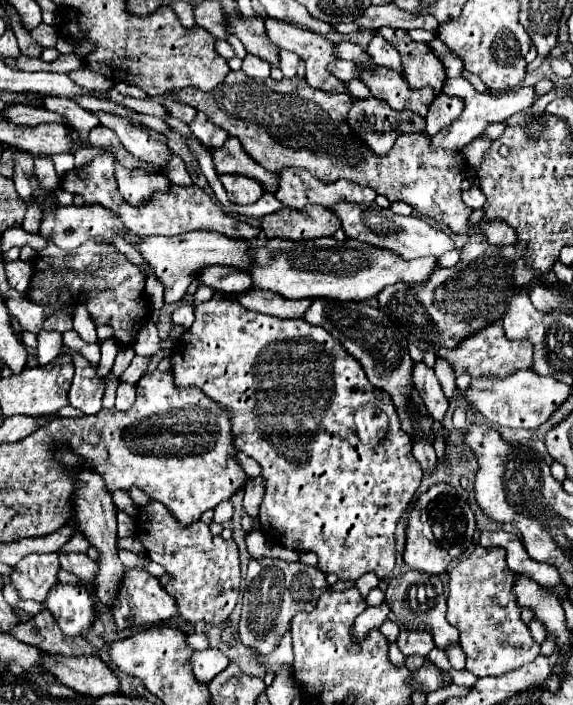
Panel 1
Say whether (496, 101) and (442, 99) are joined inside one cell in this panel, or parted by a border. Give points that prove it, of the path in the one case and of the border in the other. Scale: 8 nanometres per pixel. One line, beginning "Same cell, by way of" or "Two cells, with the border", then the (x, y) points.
Two cells, with the border (431, 139), (445, 126), (450, 126), (455, 122), (463, 113), (464, 102), (462, 98), (442, 93)

